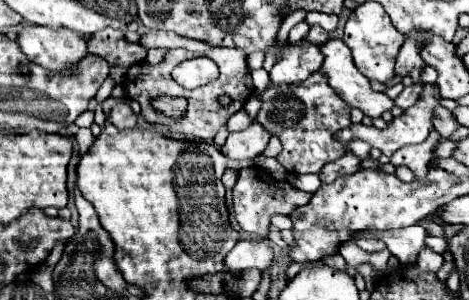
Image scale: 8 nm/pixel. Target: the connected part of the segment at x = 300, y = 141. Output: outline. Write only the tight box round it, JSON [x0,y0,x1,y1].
[254,71,350,173]

